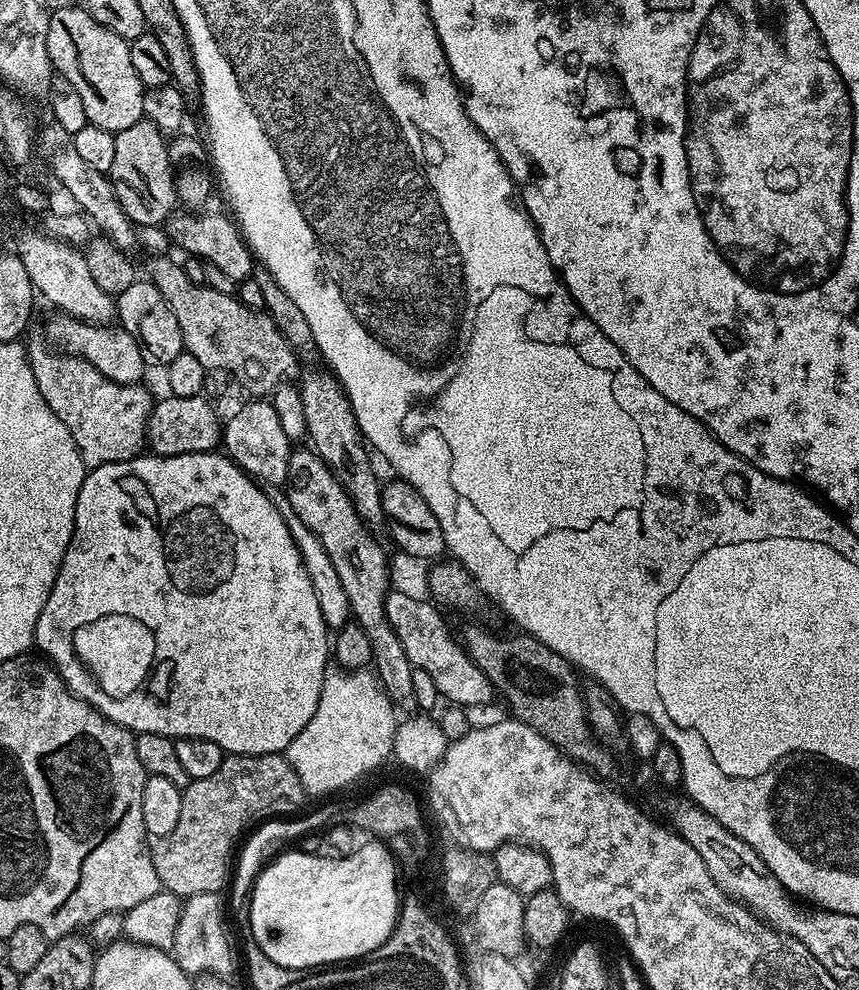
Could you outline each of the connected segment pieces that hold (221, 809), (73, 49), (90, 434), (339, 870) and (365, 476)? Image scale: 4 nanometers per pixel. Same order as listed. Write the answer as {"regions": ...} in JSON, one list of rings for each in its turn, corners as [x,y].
{"regions":[[[[225,755],[222,766],[218,766],[218,770],[214,774],[210,774],[210,778],[198,778],[183,789],[182,811],[177,824],[174,825],[174,830],[170,830],[170,834],[159,837],[151,845],[154,870],[160,879],[161,889],[165,892],[173,892],[175,896],[181,898],[187,898],[194,894],[220,892],[229,883],[234,849],[241,837],[245,835],[244,827],[252,823],[255,825],[261,818],[280,818],[285,814],[299,813],[303,809],[300,807],[303,806],[304,800],[306,801],[304,787],[294,766],[290,766],[287,755]]],[[[82,6],[57,8],[48,16],[46,50],[53,69],[78,90],[89,124],[113,134],[144,119],[142,98],[146,89],[130,62],[128,45],[129,41],[114,34],[114,30],[94,22]]],[[[47,339],[44,340],[27,341],[30,370],[34,374],[34,382],[38,382],[42,398],[46,398],[46,406],[50,406],[50,410],[54,410],[54,414],[70,430],[85,469],[91,470],[110,462],[132,460],[135,456],[141,455],[146,444],[148,415],[152,412],[154,396],[140,384],[116,384],[108,380],[81,356],[67,355],[53,347]]],[[[374,842],[378,844],[364,844],[361,843],[359,847],[357,847],[349,856],[341,856],[339,858],[333,858],[330,856],[313,856],[311,854],[305,854],[303,851],[297,850],[297,852],[290,852],[291,850],[284,850],[279,853],[271,862],[264,864],[261,869],[259,875],[256,877],[256,881],[254,885],[252,885],[251,889],[251,904],[249,906],[249,922],[250,926],[253,930],[253,937],[257,940],[258,946],[265,952],[266,957],[272,959],[274,963],[278,966],[288,967],[288,968],[298,968],[303,970],[312,970],[317,966],[315,964],[328,964],[324,966],[332,966],[337,962],[356,962],[361,958],[367,957],[371,952],[375,950],[375,948],[382,947],[383,944],[390,938],[390,934],[393,930],[396,929],[396,913],[401,906],[401,897],[399,895],[396,896],[396,876],[398,877],[398,867],[396,861],[393,859],[393,853],[390,851],[389,845],[384,842]]],[[[312,370],[306,373],[301,384],[298,384],[302,408],[305,411],[307,439],[324,464],[338,473],[341,484],[344,485],[348,497],[355,506],[356,513],[365,525],[372,530],[380,527],[383,529],[386,521],[381,506],[381,481],[378,482],[377,476],[372,473],[367,447],[361,437],[348,396],[345,395],[340,381],[327,371],[324,372]]]]}

